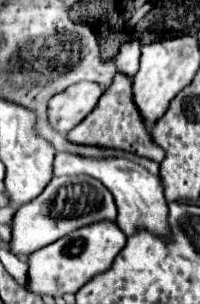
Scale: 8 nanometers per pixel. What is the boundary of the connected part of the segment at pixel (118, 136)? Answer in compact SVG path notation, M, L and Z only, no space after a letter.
M115 74L111 86L105 88L105 92L101 94L95 110L91 110L91 114L67 134L67 140L73 144L83 144L83 146L117 148L117 150L133 152L137 156L155 160L155 162L163 160L163 150L151 142L147 126L143 124L133 100L131 100L131 80L125 74Z

